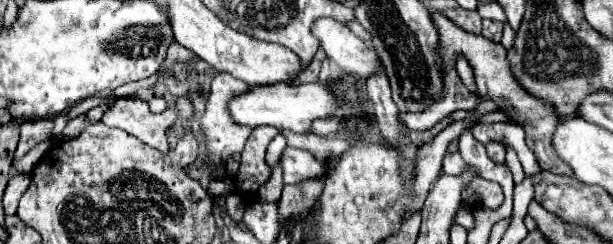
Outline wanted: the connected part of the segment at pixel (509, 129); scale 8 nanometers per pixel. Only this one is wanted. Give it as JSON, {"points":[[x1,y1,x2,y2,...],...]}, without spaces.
{"points":[[494,122,494,124,476,124,472,128,472,134,476,140,494,140,500,142,508,148,512,148,526,174,534,174,540,170,534,154,530,152,530,148,524,142,524,130,518,124,504,124,504,122]]}

